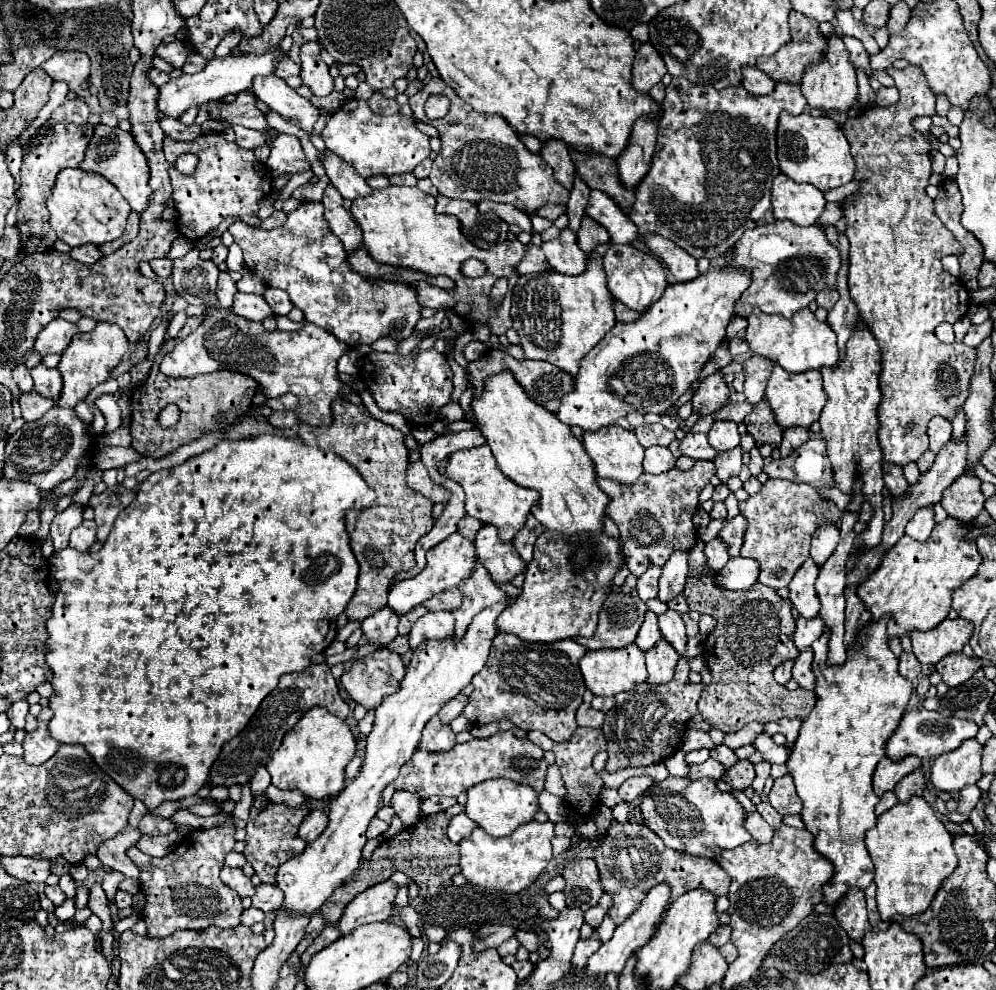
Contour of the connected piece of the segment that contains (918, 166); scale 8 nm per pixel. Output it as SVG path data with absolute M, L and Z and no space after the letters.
M893 66L887 68L889 74L895 78L895 86L899 90L899 102L889 106L889 108L879 108L875 106L873 110L865 110L861 114L861 118L849 118L843 126L843 132L845 132L845 138L849 140L851 144L851 154L857 162L857 172L855 172L855 178L857 180L865 180L867 184L863 184L859 188L859 192L855 192L853 196L847 198L845 206L843 206L843 216L847 218L847 230L845 230L845 236L849 238L849 244L851 244L851 250L849 250L849 296L851 300L855 302L855 306L859 308L859 320L873 332L875 340L877 340L877 346L881 350L881 374L879 374L879 388L881 388L881 404L879 404L879 446L881 446L881 452L883 452L883 462L891 462L891 464L899 464L899 466L907 466L909 462L917 462L919 456L929 448L929 436L927 436L927 424L931 418L935 416L941 416L941 418L947 418L947 420L953 420L955 414L957 414L957 408L963 406L963 402L967 400L967 394L969 394L969 382L971 382L971 374L973 374L973 366L975 366L975 358L977 358L977 348L971 348L963 342L953 342L953 344L941 344L937 338L935 338L935 326L941 324L941 322L957 322L957 318L961 318L963 314L967 314L969 310L969 292L967 288L961 284L961 280L949 272L943 270L941 266L941 258L947 256L947 254L959 254L961 252L961 246L957 244L955 236L951 232L947 232L947 228L941 224L941 220L937 218L935 210L933 210L933 200L927 196L925 192L925 186L929 184L929 176L931 176L931 158L929 158L929 152L931 152L931 146L929 142L925 140L923 134L919 134L913 126L911 126L911 120L915 116L933 116L935 114L935 94L931 92L931 88L927 86L927 80L923 76L923 72L917 68L917 66L907 66L903 70L895 70Z

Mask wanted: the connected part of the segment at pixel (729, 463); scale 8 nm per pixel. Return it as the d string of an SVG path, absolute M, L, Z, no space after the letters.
M741 446L729 450L729 452L719 452L713 462L715 462L715 468L717 468L717 478L721 482L727 482L731 476L739 476L741 472L741 456L743 456L743 450Z

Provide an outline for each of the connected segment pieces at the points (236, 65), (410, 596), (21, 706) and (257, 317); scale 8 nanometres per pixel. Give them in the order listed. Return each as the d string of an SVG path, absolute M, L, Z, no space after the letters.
M279 46L269 48L267 54L239 54L231 52L223 58L211 58L205 68L197 74L181 74L179 78L169 80L159 88L159 112L171 118L179 118L189 106L201 106L209 100L221 100L225 94L239 94L243 90L251 88L251 82L255 76L269 76L275 72L275 66L283 60L289 58L287 52L283 52Z
M451 534L449 538L445 538L441 544L437 544L435 548L431 548L427 552L427 566L421 570L421 574L407 578L403 582L397 582L391 590L389 590L389 608L403 616L407 612L411 612L415 606L423 604L427 598L441 594L443 590L451 590L455 586L459 586L461 582L465 582L471 576L471 570L475 568L475 548L473 542L463 538L461 534Z
M27 700L15 702L15 704L9 708L7 716L9 716L11 724L13 724L17 730L25 730L25 716L27 716L27 712L29 712L29 704L27 704Z
M237 292L235 296L235 302L233 302L233 312L243 316L243 318L249 318L253 322L263 322L265 318L273 318L273 310L271 306L267 304L267 300L259 294L243 294L243 292Z

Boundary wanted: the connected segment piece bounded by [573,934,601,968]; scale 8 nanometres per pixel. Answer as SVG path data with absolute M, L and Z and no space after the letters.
M593 934L593 936L587 938L587 940L579 940L577 946L575 946L573 966L575 966L575 968L583 968L585 962L587 962L587 958L589 958L593 952L597 952L599 946L601 946L601 944L599 944L599 940L597 940L597 934Z

